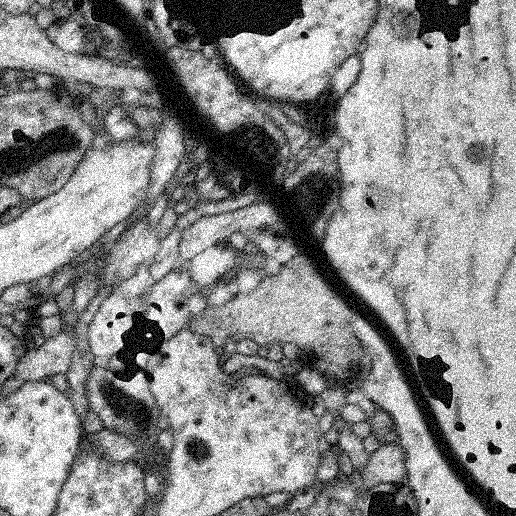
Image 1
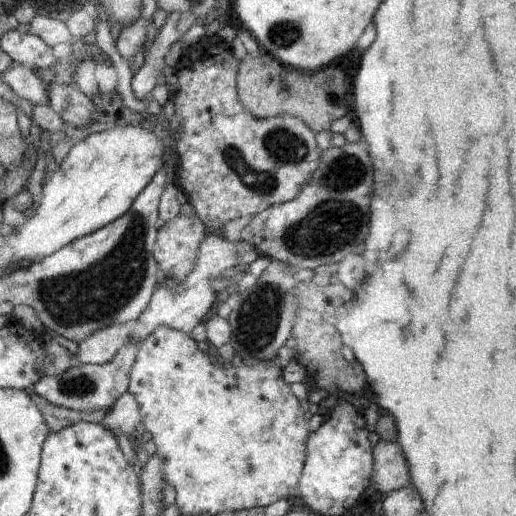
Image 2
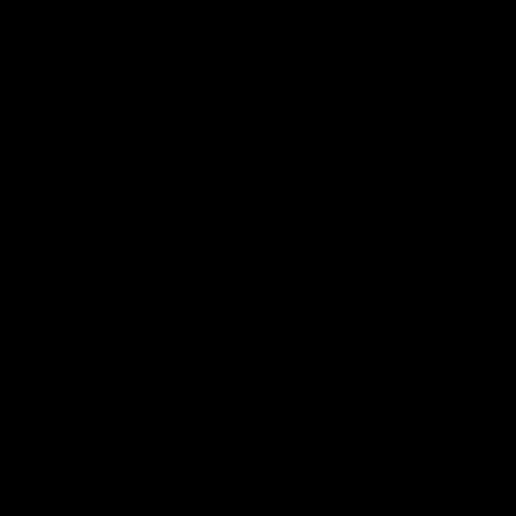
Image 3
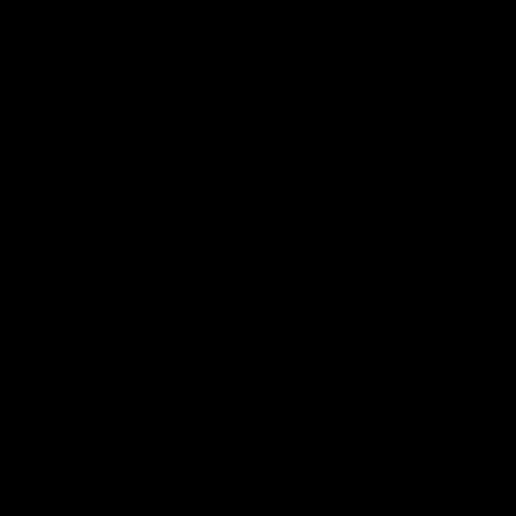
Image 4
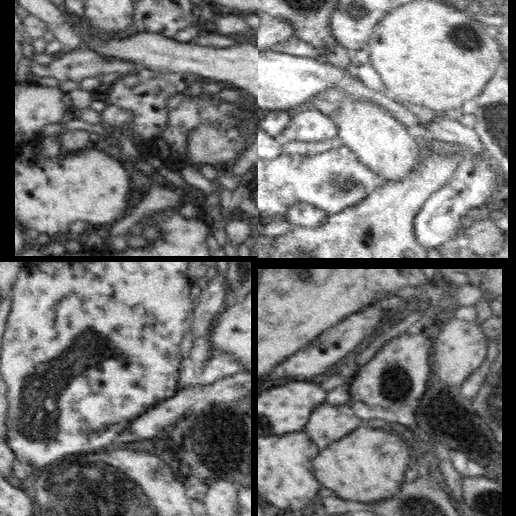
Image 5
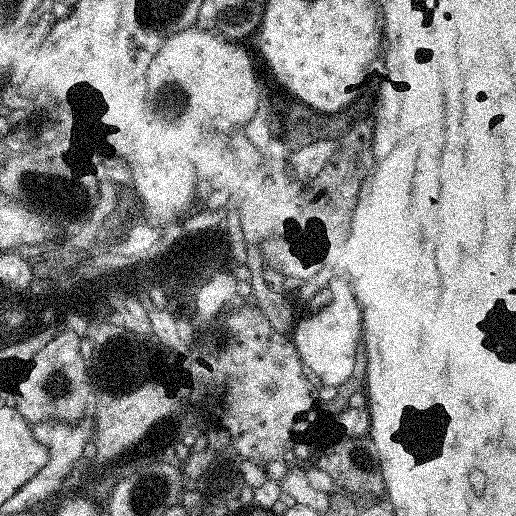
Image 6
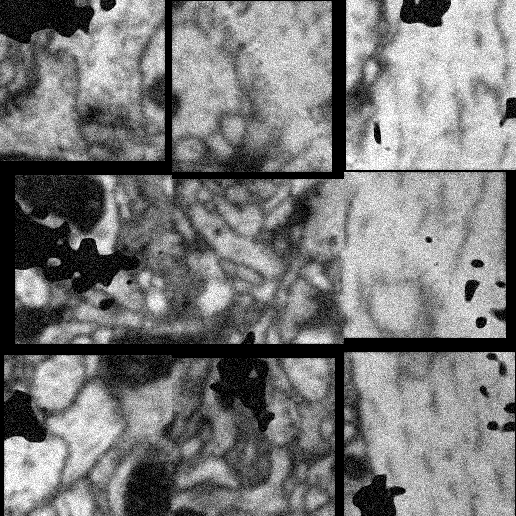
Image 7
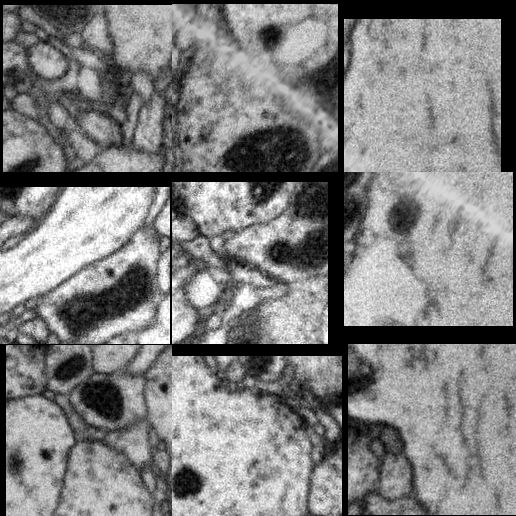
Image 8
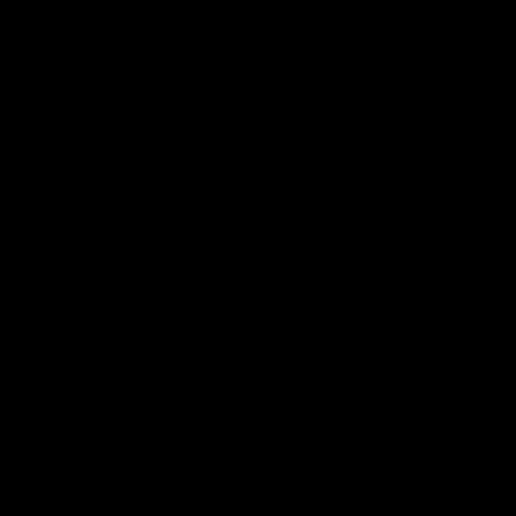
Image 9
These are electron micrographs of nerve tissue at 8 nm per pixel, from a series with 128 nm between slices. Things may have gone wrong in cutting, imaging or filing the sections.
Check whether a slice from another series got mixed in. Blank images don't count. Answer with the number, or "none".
5

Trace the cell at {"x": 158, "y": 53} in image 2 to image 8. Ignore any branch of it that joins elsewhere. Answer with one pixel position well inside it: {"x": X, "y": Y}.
{"x": 149, "y": 132}

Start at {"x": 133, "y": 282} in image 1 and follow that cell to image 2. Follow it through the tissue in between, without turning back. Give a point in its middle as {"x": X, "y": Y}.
{"x": 103, "y": 347}

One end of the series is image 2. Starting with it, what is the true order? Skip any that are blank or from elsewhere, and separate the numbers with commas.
2, 8, 1, 7, 6

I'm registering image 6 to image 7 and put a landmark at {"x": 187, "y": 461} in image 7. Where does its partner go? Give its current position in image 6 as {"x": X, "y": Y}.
{"x": 199, "y": 447}

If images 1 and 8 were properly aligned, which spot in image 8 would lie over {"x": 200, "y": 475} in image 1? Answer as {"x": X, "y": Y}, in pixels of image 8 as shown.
{"x": 192, "y": 502}

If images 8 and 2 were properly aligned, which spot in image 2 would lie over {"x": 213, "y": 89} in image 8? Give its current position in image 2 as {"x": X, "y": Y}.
{"x": 211, "y": 79}

